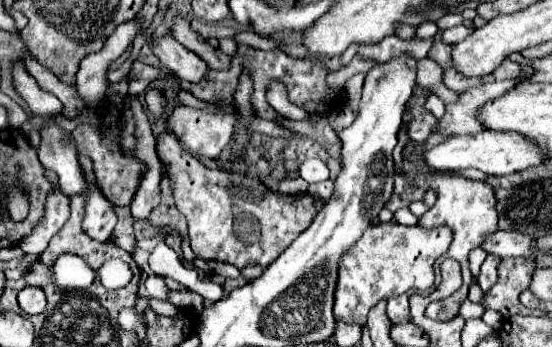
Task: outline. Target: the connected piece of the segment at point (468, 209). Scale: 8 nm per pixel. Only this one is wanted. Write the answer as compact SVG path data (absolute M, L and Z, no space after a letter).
M420 171L414 177L414 187L424 189L424 191L436 191L438 199L436 205L432 209L428 209L422 217L420 217L420 225L424 227L436 227L436 225L448 225L454 231L454 241L448 249L448 253L442 255L436 260L435 270L440 270L440 265L448 258L460 261L462 265L462 287L452 293L450 297L430 303L430 319L438 319L438 321L450 321L452 317L458 315L458 307L460 301L466 299L468 295L468 287L472 281L472 273L468 267L468 253L482 245L482 241L496 233L498 229L498 213L496 213L496 191L492 189L492 185L488 185L486 181L472 181L460 175L452 175L452 173L438 173L438 171Z

